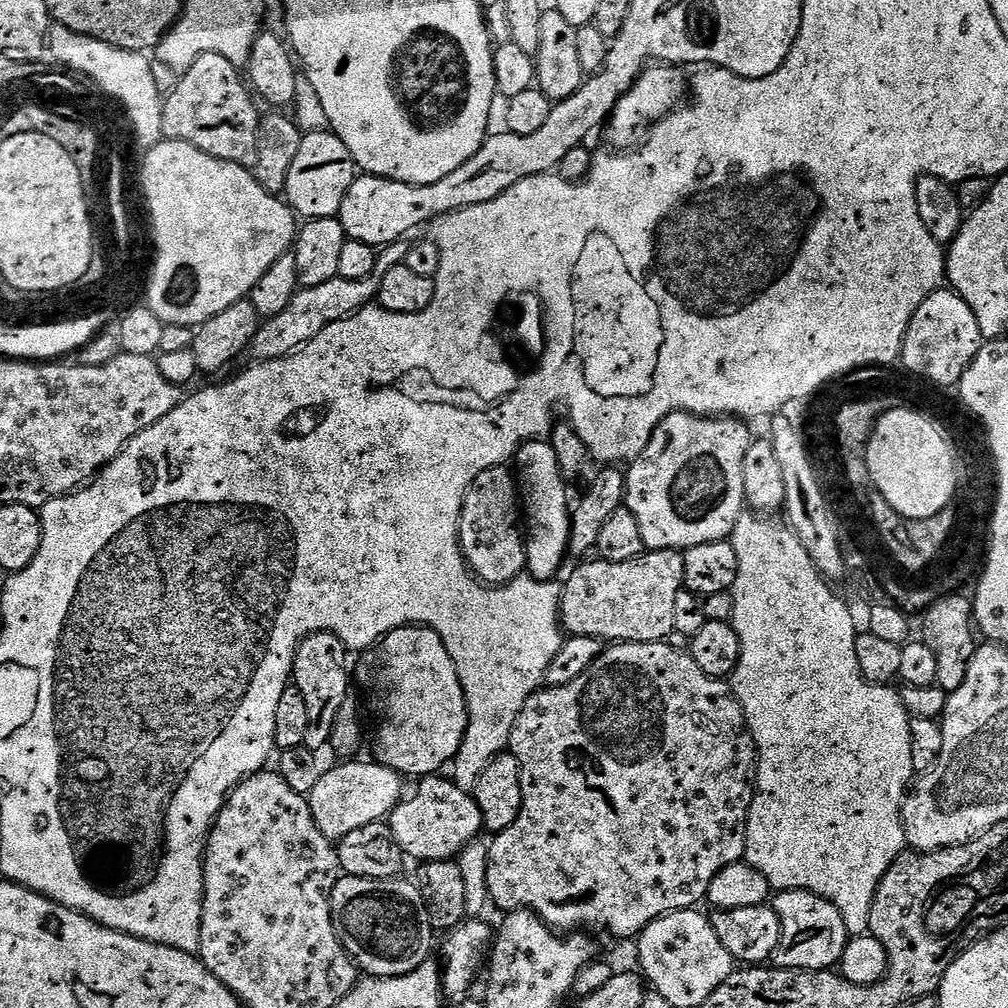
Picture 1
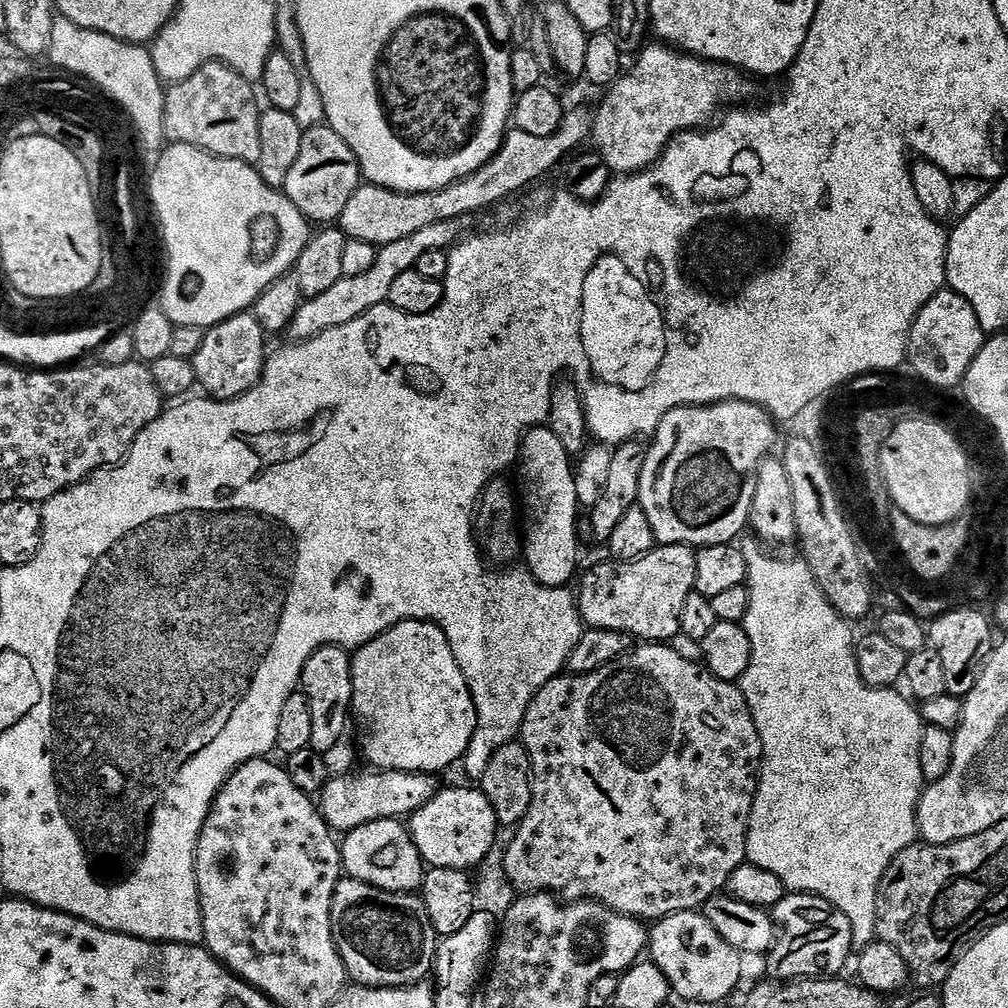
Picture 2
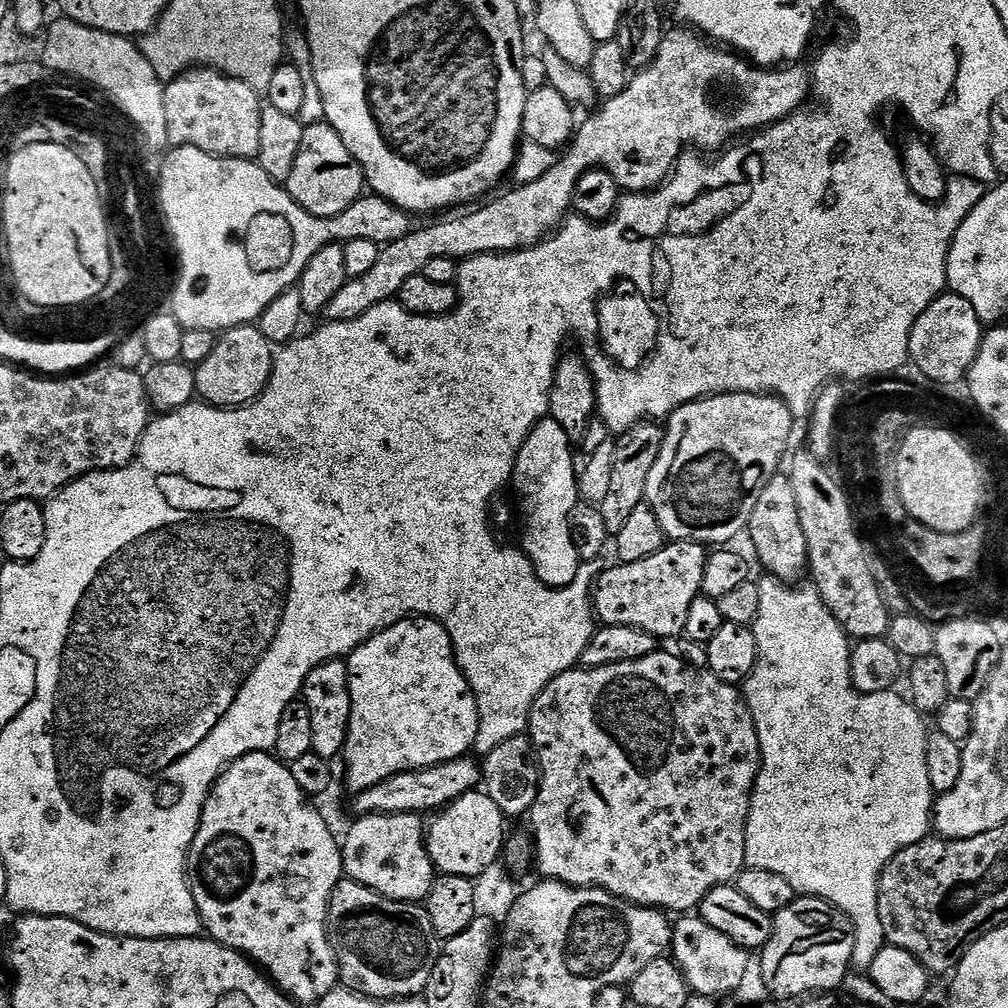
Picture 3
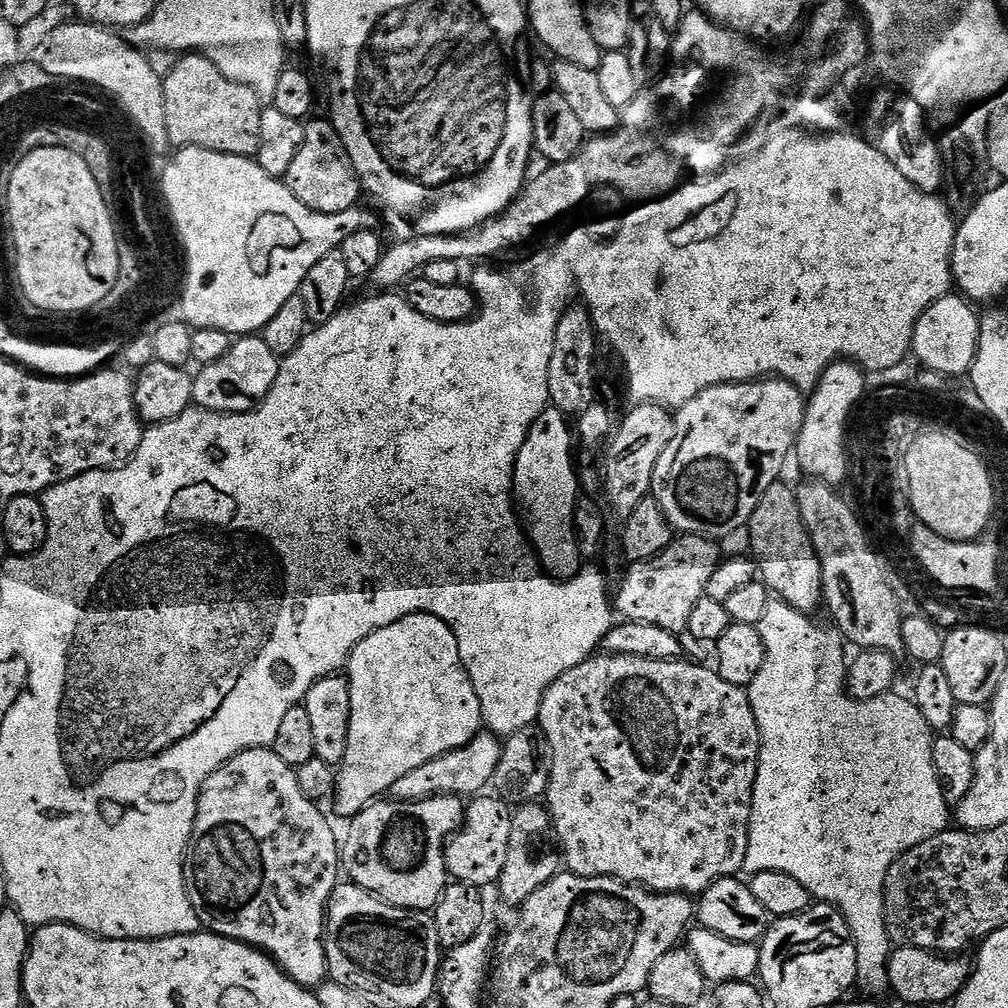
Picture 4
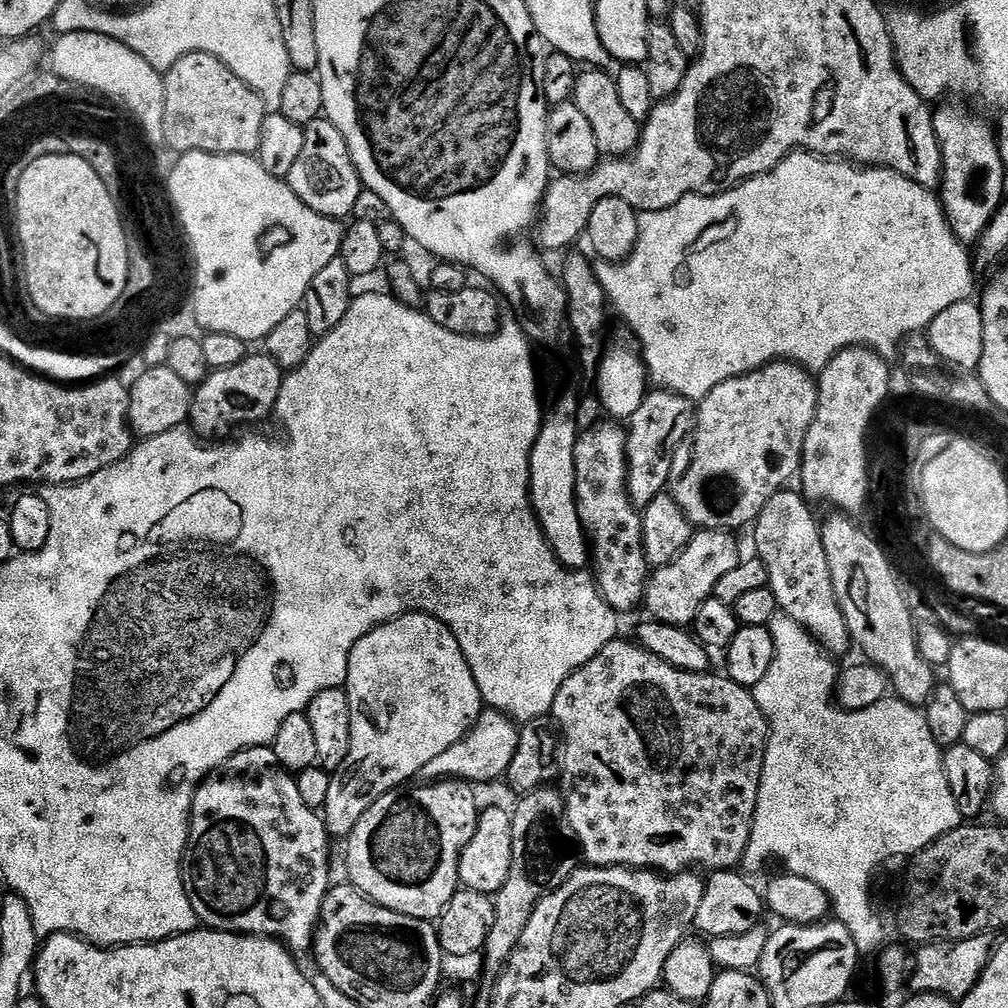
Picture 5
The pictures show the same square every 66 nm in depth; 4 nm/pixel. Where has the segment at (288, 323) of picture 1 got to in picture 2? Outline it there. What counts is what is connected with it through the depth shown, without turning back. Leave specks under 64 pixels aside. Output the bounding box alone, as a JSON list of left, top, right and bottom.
[286,216,470,342]

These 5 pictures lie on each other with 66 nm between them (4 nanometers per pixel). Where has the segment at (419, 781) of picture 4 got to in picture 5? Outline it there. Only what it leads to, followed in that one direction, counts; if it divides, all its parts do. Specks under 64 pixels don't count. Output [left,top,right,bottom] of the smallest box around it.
[419,710,520,786]

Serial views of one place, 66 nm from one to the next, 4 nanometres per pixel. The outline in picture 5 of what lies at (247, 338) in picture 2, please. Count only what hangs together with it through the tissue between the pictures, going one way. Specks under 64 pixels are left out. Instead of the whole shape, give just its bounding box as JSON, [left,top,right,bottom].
[191,354,285,442]

